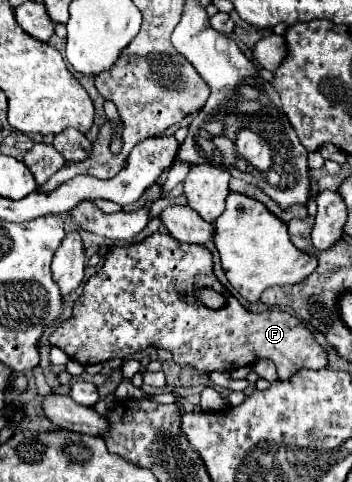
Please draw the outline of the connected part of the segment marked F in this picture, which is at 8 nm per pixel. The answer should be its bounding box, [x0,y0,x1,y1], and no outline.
[50,233,328,379]

